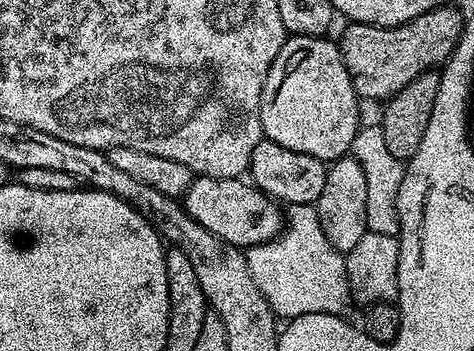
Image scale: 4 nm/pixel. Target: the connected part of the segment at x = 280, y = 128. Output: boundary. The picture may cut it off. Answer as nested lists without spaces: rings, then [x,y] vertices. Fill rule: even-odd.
[[[287,36],[280,47],[280,55],[270,64],[268,79],[264,79],[264,91],[260,95],[260,123],[265,140],[280,143],[288,151],[312,155],[324,162],[337,161],[350,153],[352,143],[360,128],[358,104],[360,98],[352,87],[348,67],[344,67],[341,48],[330,42],[329,36]]]

